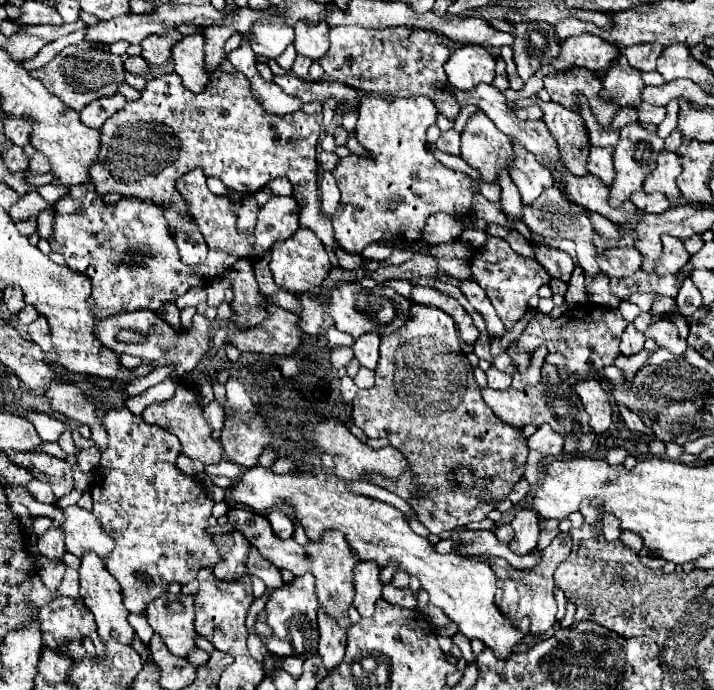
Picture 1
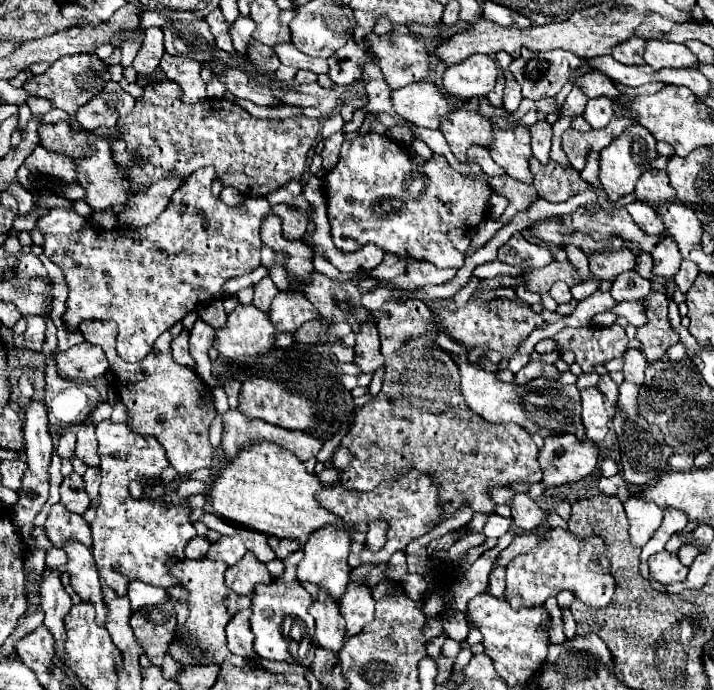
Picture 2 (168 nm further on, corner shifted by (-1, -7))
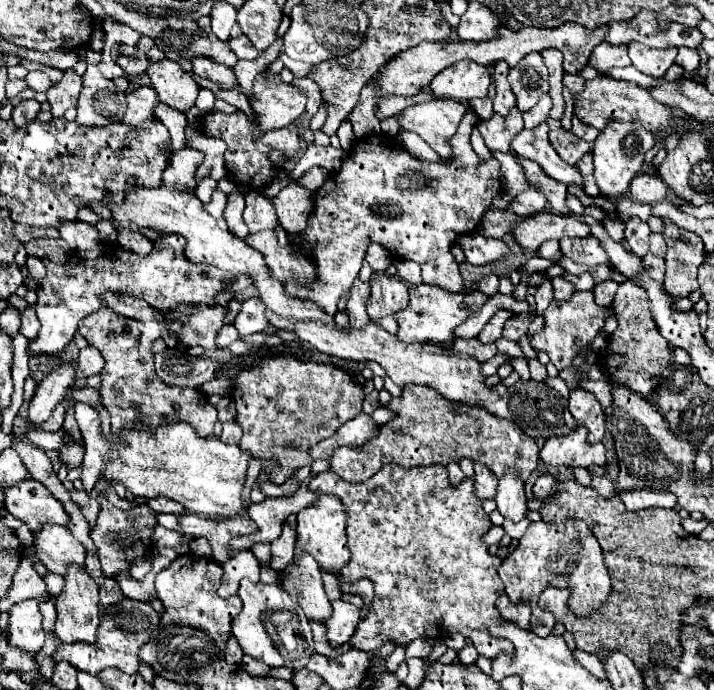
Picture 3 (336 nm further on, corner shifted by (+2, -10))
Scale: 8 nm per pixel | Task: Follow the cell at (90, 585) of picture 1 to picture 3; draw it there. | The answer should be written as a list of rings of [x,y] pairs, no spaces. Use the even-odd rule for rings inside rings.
[[[44,527],[38,535],[34,535],[34,543],[40,561],[48,571],[64,577],[70,565],[80,565],[84,569],[86,549],[66,527]]]

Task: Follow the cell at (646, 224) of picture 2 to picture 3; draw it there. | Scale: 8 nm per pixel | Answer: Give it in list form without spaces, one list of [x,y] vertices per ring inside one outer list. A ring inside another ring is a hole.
[[[638,217],[626,221],[626,239],[638,257],[644,257],[648,251],[648,235],[650,235],[648,223],[640,221]]]

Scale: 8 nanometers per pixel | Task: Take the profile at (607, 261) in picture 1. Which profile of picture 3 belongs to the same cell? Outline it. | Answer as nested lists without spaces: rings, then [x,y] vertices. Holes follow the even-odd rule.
[[[584,237],[584,239],[560,239],[562,253],[570,257],[576,263],[582,263],[590,269],[598,265],[610,265],[610,257],[602,249],[600,241],[594,237]]]

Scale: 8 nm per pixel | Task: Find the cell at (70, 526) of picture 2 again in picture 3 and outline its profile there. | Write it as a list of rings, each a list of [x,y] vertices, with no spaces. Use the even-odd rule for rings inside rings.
[[[24,479],[22,483],[6,489],[4,501],[6,509],[24,525],[28,525],[30,531],[34,533],[42,531],[46,523],[56,523],[66,527],[70,521],[62,503],[54,499],[50,491],[34,479]]]

